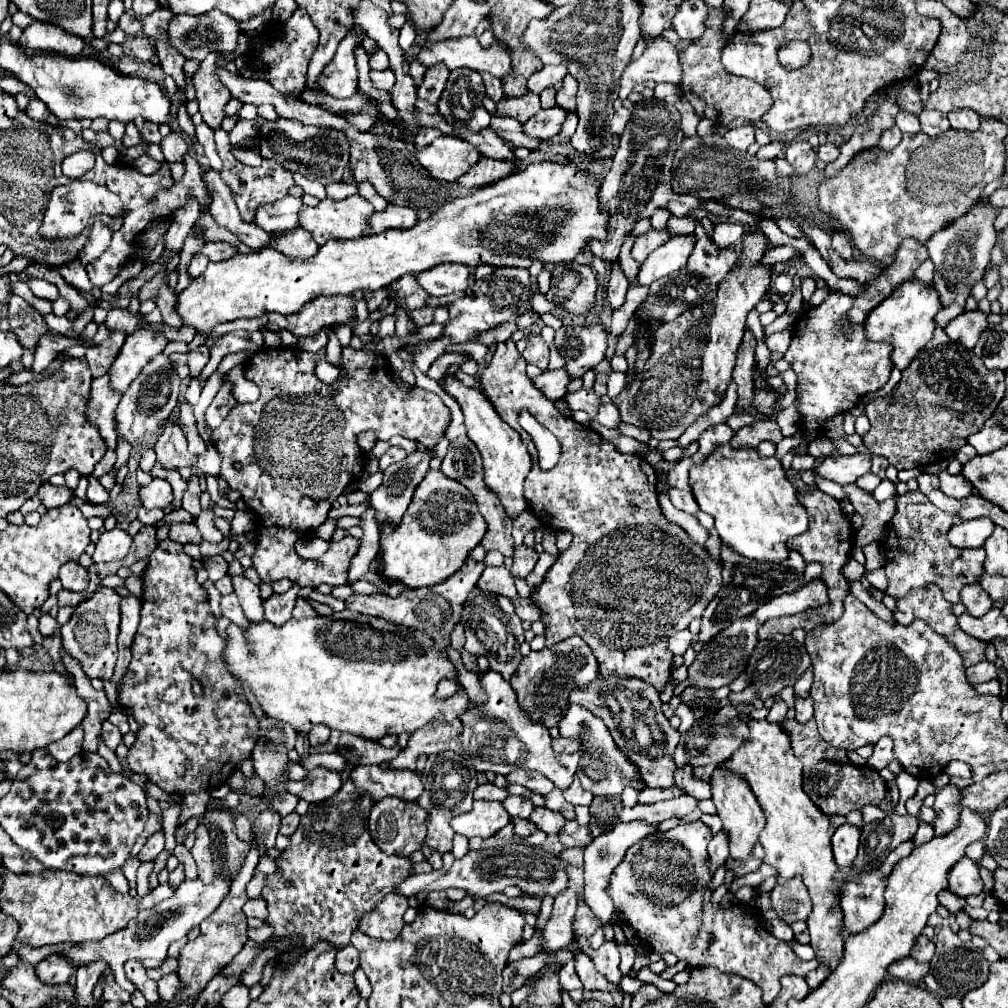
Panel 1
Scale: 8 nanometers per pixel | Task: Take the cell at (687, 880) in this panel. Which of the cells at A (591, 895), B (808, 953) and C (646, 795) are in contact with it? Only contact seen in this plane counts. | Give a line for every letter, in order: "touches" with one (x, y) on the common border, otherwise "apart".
A: touches (617, 865)
B: touches (797, 955)
C: apart

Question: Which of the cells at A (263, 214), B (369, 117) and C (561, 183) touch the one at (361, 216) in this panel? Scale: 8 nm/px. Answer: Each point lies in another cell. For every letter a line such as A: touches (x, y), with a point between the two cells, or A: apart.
A: touches (298, 216)
B: apart
C: touches (345, 239)

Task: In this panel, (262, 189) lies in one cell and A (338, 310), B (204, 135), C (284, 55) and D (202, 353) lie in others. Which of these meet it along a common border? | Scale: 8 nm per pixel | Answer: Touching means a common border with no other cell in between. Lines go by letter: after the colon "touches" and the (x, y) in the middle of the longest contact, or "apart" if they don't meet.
A: apart
B: touches (217, 150)
C: apart
D: apart

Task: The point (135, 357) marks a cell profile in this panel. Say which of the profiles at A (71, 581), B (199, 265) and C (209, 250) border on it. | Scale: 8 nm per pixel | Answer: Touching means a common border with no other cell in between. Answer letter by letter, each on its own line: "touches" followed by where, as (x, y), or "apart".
A: apart
B: apart
C: apart

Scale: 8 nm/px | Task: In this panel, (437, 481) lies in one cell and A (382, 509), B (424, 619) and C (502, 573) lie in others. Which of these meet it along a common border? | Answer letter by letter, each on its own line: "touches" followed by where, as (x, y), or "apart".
A: touches (409, 503)
B: touches (438, 583)
C: apart

